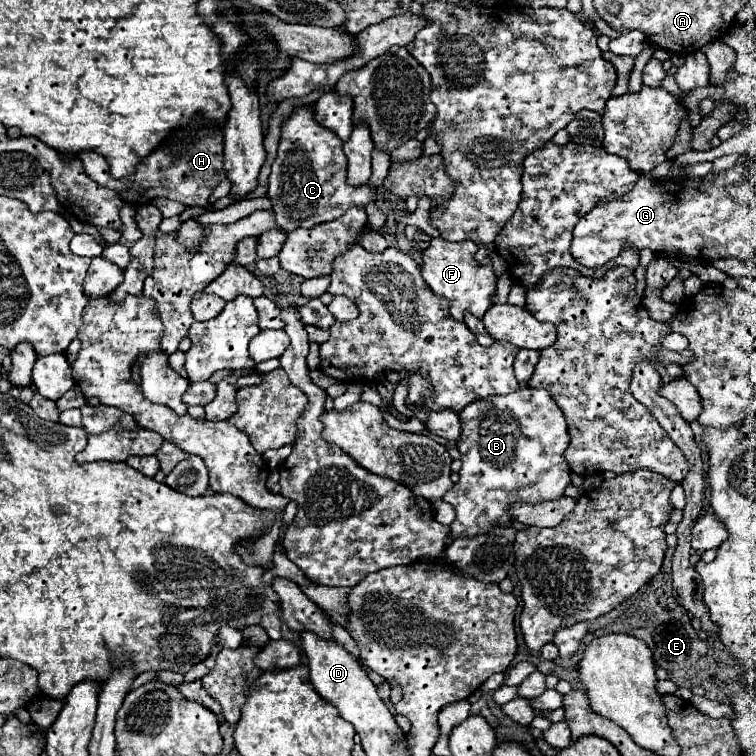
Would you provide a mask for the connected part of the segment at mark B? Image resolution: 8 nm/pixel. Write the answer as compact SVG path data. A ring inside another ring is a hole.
M524 386L514 394L478 398L476 402L472 402L472 406L466 406L458 416L462 424L462 436L458 438L458 450L462 454L460 480L442 498L456 510L456 520L450 526L452 538L472 538L486 534L494 528L510 528L514 522L510 508L516 502L540 504L564 496L564 490L572 484L570 466L568 462L564 462L564 450L568 448L570 438L564 414L546 390Z

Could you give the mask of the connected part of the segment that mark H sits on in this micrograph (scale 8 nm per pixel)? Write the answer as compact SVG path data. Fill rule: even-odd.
M200 116L196 120L192 120L190 124L186 124L186 126L180 126L176 130L172 130L170 136L156 150L152 150L152 154L148 154L148 158L140 160L140 164L136 166L136 170L128 178L116 180L110 174L104 176L102 156L96 154L96 152L86 152L86 154L78 154L78 156L84 160L84 170L86 170L88 176L92 176L98 184L116 190L116 194L126 204L132 204L132 206L144 206L150 200L160 198L160 196L170 198L170 200L176 200L176 202L182 202L186 206L206 206L212 190L226 178L226 174L224 174L224 160L222 160L222 130L216 124L208 124Z

